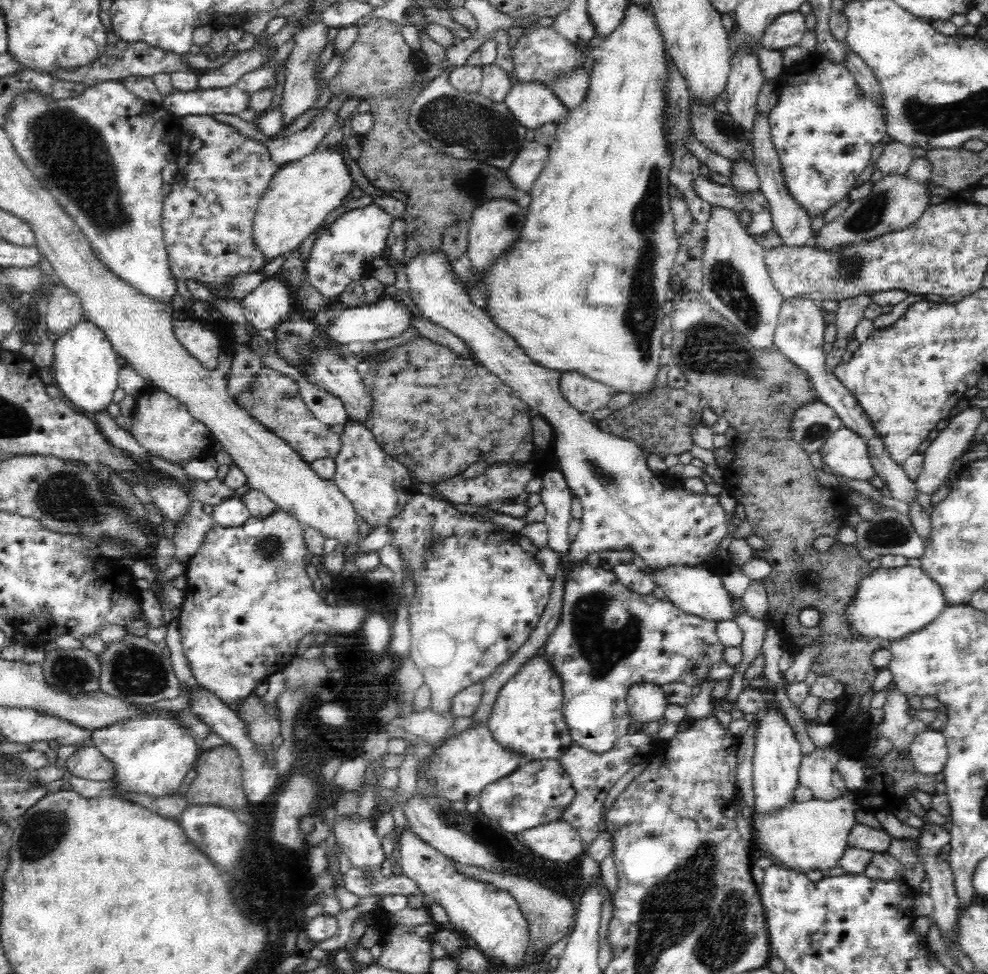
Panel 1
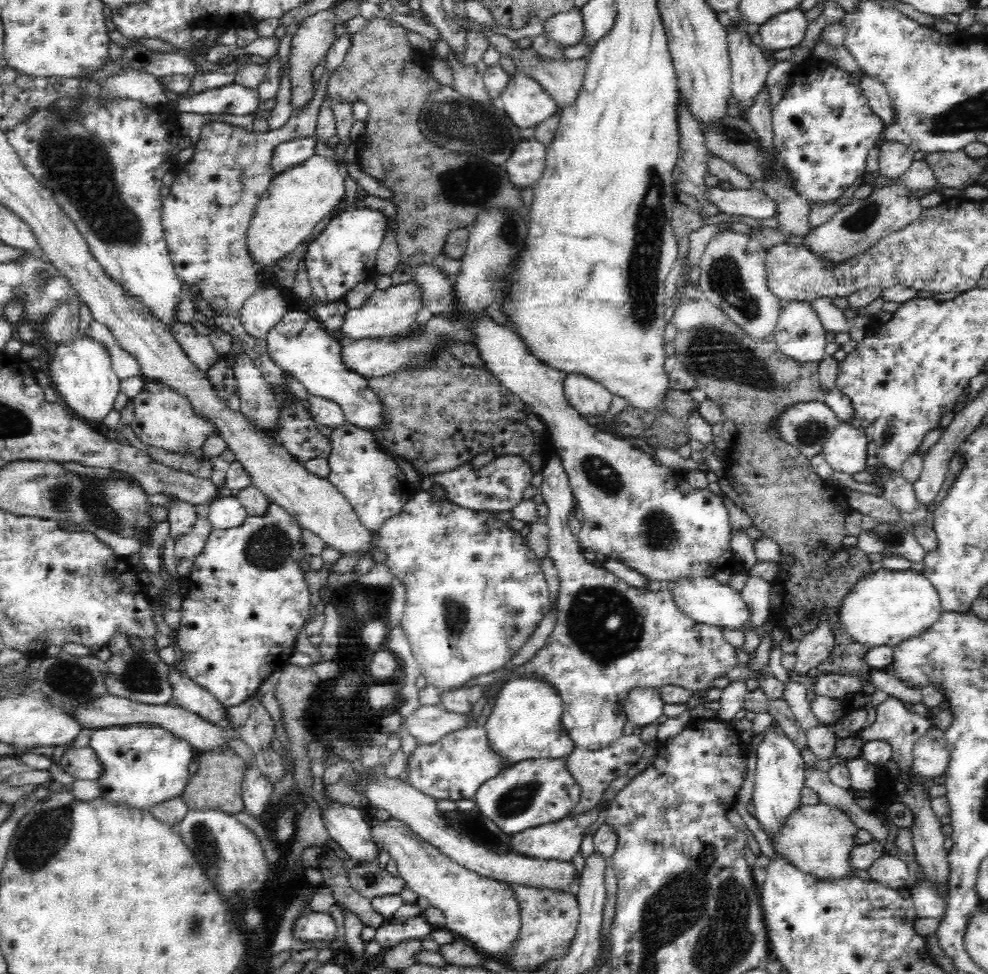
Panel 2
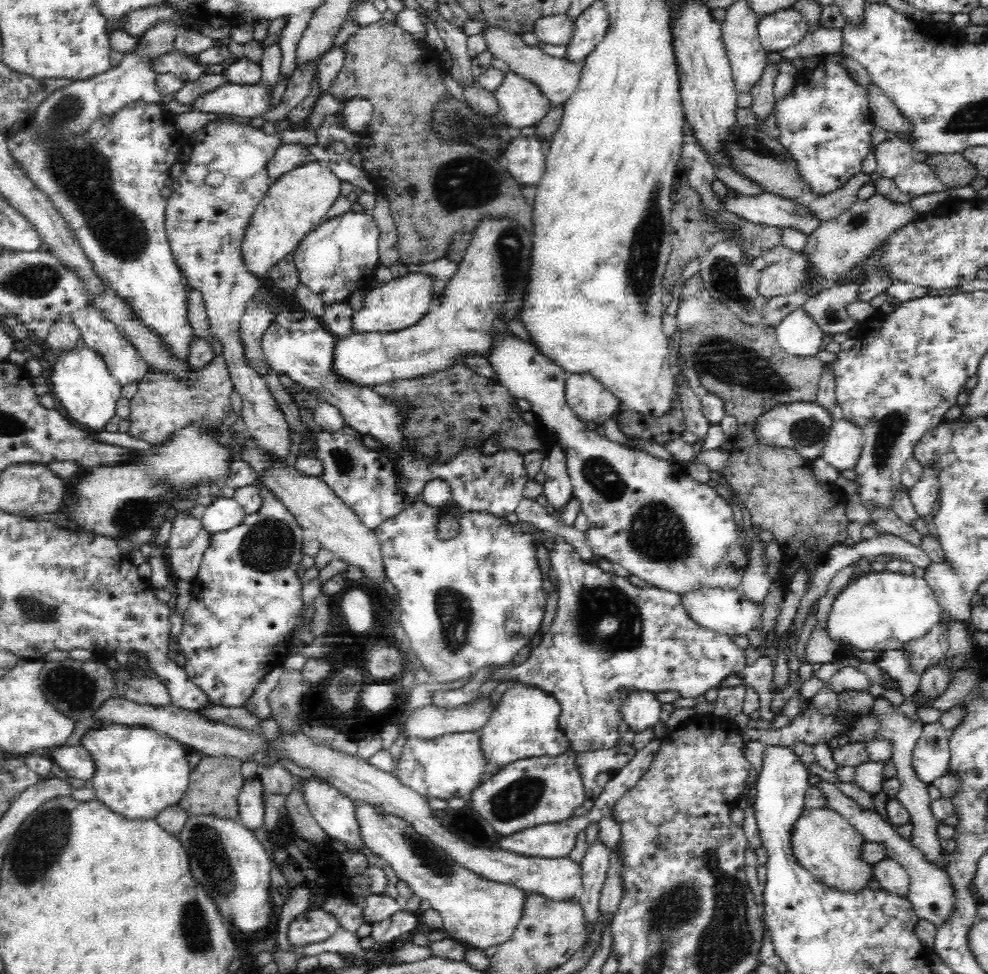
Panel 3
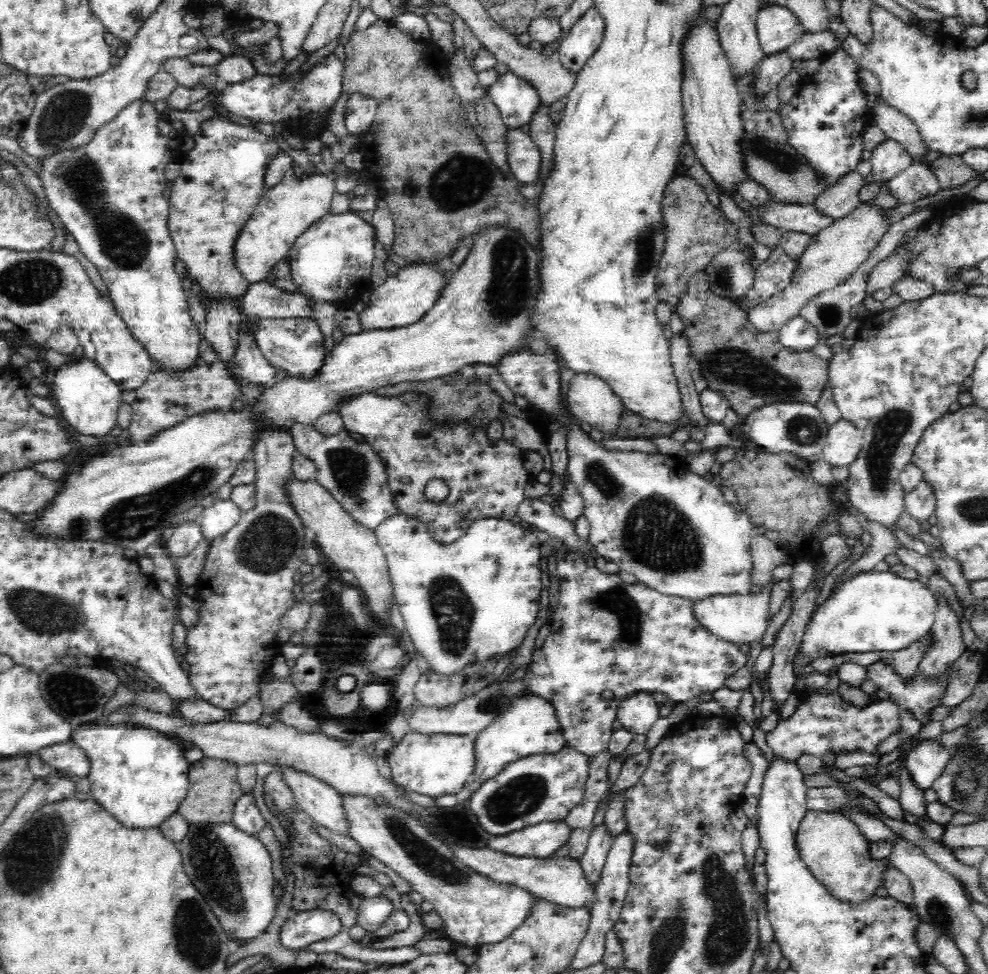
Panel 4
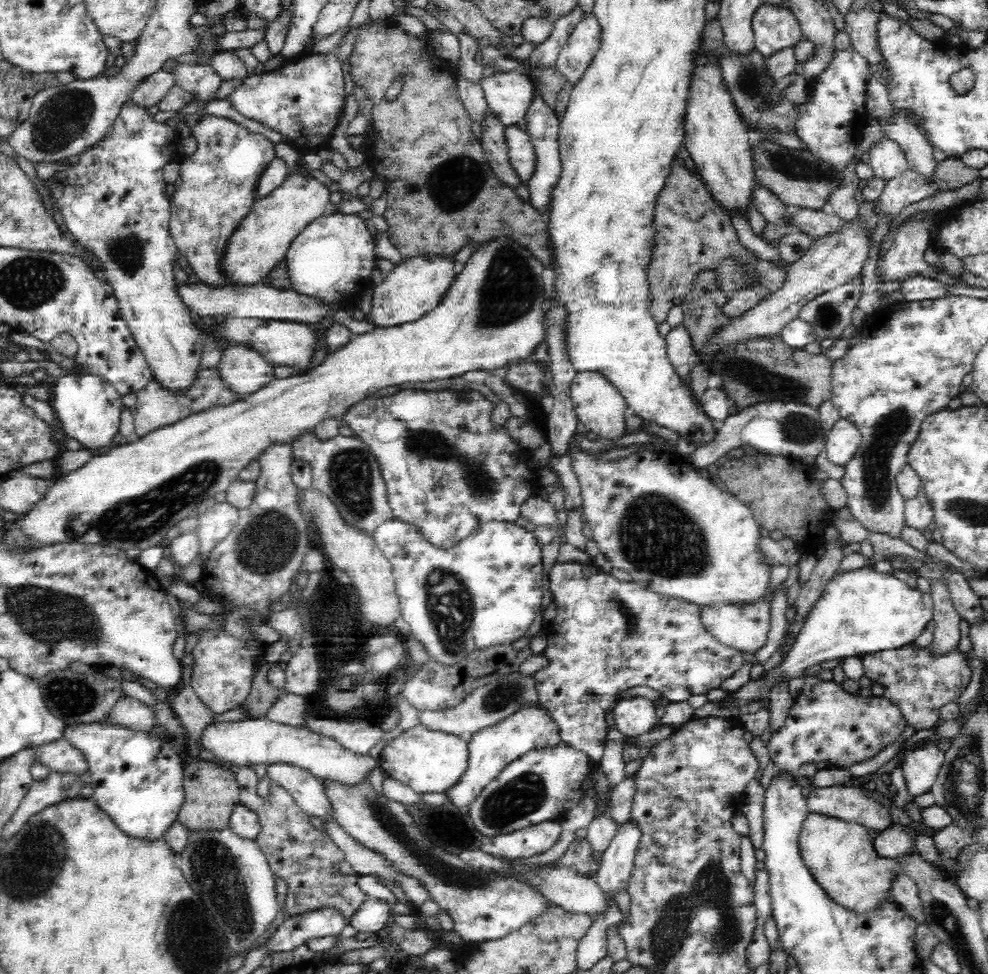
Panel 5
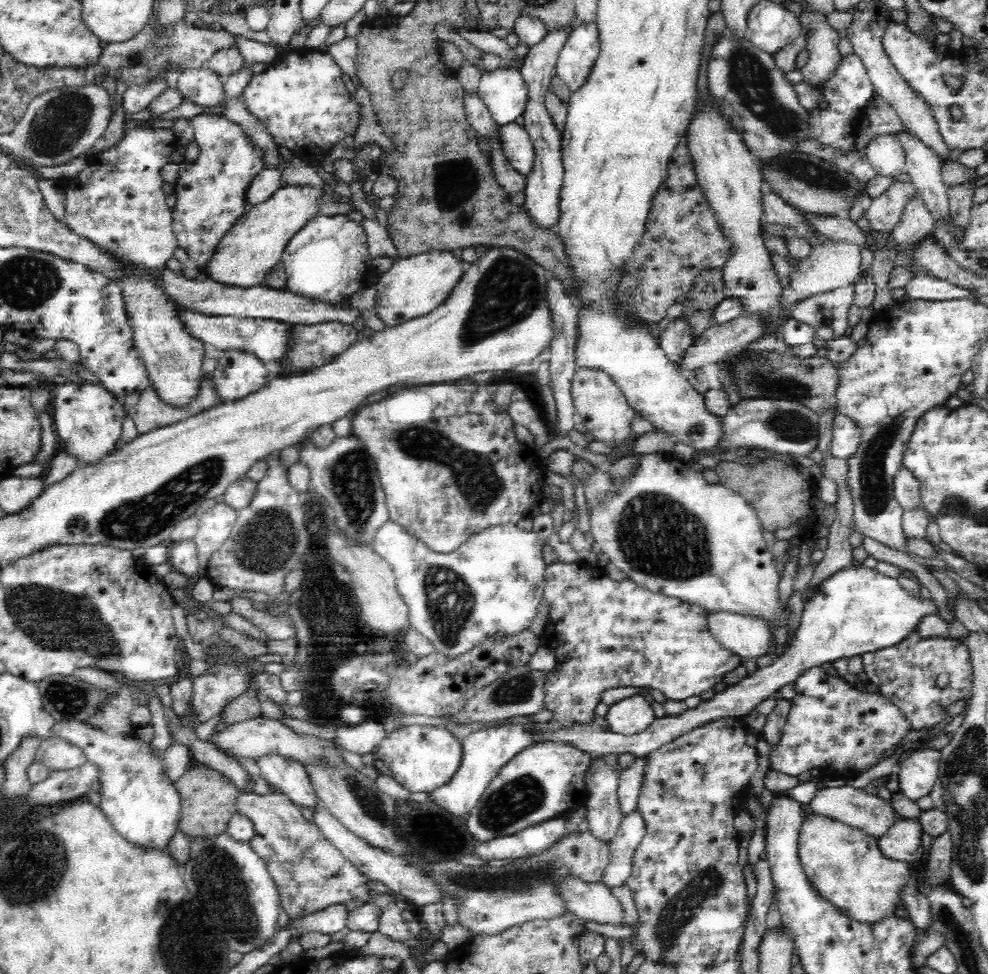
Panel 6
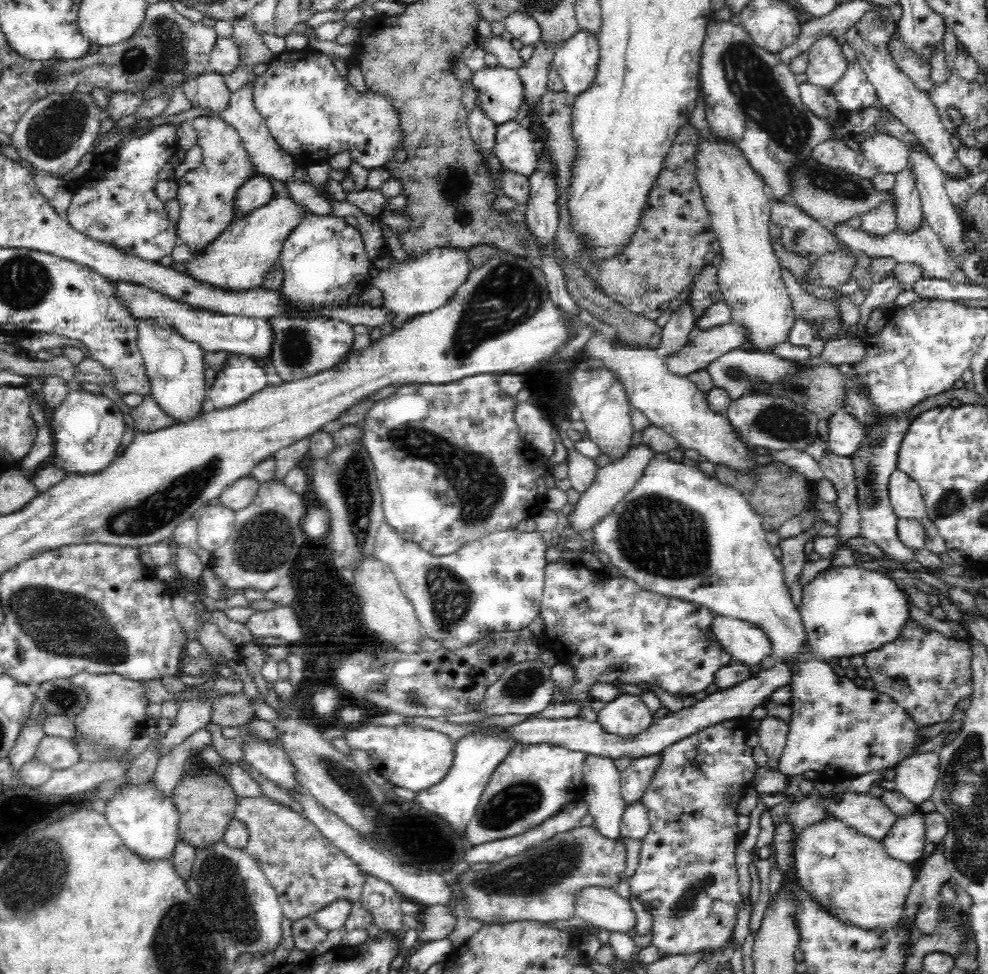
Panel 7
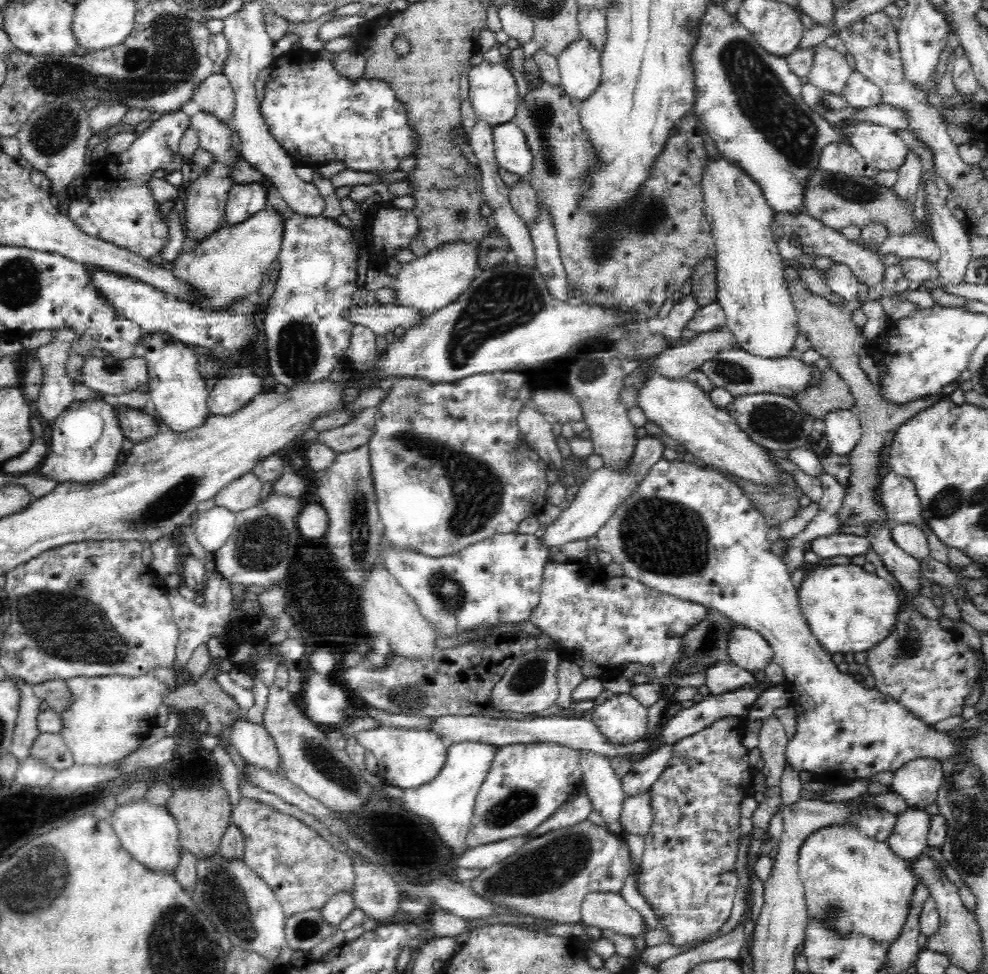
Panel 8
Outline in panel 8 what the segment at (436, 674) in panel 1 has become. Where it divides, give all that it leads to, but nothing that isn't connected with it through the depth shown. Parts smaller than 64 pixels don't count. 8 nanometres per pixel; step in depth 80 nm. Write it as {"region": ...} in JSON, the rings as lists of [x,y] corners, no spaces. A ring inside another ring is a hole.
{"region":[[[382,532],[382,550],[386,552],[385,568],[400,583],[400,586],[413,598],[421,616],[435,626],[442,637],[470,636],[472,630],[482,624],[518,624],[530,617],[530,612],[539,603],[540,584],[544,565],[549,561],[549,550],[545,548],[538,534],[517,532],[496,533],[487,540],[470,544],[464,550],[440,559],[423,556],[413,550],[396,550]]]}

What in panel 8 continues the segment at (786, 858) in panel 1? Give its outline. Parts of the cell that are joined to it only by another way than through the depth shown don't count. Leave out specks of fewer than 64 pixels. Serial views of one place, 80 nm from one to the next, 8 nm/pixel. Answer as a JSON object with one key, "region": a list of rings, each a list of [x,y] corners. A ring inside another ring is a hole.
{"region":[[[854,824],[848,825],[829,825],[818,829],[812,834],[807,834],[805,841],[799,850],[799,873],[803,880],[805,889],[805,904],[807,907],[808,921],[815,920],[823,922],[823,925],[828,925],[829,929],[835,930],[839,935],[852,935],[852,933],[864,935],[868,939],[874,941],[874,943],[888,943],[889,947],[895,940],[902,935],[902,930],[908,922],[908,916],[910,916],[910,904],[912,904],[912,898],[914,898],[914,892],[916,892],[916,877],[908,862],[903,858],[896,856],[890,848],[887,841],[880,842],[864,835],[861,830]]]}

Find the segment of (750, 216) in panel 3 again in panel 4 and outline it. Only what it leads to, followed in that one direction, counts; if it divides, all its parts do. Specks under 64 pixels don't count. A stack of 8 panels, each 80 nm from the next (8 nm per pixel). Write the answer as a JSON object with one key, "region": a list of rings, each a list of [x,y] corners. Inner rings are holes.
{"region":[[[770,201],[768,208],[757,209],[764,223],[792,232],[802,232],[811,237],[835,221],[834,218],[821,214],[818,208],[802,204],[790,205]]]}

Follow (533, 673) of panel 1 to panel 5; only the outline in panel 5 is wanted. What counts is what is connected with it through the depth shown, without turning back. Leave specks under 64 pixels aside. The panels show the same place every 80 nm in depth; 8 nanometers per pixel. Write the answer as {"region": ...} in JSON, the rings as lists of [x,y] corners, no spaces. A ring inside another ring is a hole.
{"region":[[[525,705],[523,709],[518,709],[504,720],[474,732],[467,741],[468,766],[455,786],[444,792],[447,801],[458,810],[467,809],[507,764],[528,751],[536,748],[555,747],[560,741],[559,728],[555,721],[545,709],[541,709],[538,705]]]}

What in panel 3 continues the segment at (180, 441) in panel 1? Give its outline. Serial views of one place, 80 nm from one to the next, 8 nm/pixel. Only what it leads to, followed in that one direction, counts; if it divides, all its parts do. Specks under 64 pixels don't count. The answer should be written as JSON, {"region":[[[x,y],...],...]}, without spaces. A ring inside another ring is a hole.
{"region":[[[194,337],[189,347],[190,374],[186,380],[190,382],[181,382],[177,375],[150,371],[137,384],[136,394],[129,400],[130,436],[156,447],[167,443],[180,428],[217,428],[229,416],[230,394],[235,388],[222,355],[215,355],[210,342],[202,337]]]}

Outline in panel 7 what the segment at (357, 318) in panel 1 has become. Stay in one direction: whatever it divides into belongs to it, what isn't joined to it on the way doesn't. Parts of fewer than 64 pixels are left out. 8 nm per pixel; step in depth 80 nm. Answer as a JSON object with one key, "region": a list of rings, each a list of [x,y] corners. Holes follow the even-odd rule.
{"region":[[[436,247],[405,261],[394,260],[387,269],[378,269],[370,262],[368,285],[382,290],[382,306],[389,311],[394,329],[402,328],[408,318],[415,318],[448,304],[471,272],[467,252],[466,248]]]}

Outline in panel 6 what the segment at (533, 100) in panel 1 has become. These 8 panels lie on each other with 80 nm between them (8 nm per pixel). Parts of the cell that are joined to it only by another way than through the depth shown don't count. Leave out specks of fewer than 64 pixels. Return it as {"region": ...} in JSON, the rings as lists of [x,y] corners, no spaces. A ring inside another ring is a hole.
{"region":[[[518,69],[482,70],[476,93],[499,126],[514,122],[525,111],[527,88]]]}

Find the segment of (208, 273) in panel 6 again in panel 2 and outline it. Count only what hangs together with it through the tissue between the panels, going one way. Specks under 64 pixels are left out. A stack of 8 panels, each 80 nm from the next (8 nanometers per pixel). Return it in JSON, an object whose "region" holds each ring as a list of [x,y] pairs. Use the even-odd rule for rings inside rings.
{"region":[[[308,157],[299,165],[273,177],[268,190],[260,197],[247,230],[247,248],[256,268],[273,267],[312,234],[312,230],[341,199],[346,198],[344,178],[332,160]]]}

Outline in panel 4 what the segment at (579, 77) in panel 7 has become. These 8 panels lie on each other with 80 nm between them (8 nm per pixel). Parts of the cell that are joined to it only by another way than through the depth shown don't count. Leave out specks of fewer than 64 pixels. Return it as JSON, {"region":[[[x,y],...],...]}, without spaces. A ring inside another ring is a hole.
{"region":[[[592,7],[561,40],[555,59],[566,71],[578,76],[600,46],[603,32],[604,19]]]}

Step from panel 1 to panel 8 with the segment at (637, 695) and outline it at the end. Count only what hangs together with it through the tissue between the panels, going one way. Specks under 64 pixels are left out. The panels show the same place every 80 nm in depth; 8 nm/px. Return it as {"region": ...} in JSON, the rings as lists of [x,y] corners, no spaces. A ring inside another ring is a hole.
{"region":[[[629,694],[610,695],[592,709],[592,723],[612,745],[632,744],[644,737],[647,708]]]}

